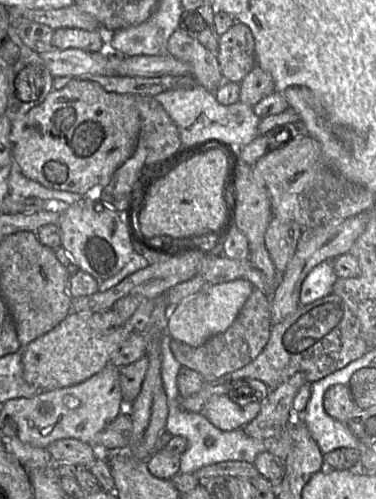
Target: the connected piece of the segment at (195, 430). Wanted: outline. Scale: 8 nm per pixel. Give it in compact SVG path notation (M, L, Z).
M179 400L169 404L169 412L165 431L174 436L187 439L187 449L179 456L179 473L193 474L198 469L220 462L239 461L254 463L256 457L269 450L270 440L260 440L249 437L243 429L222 431L214 426L203 414L185 411L180 406Z

